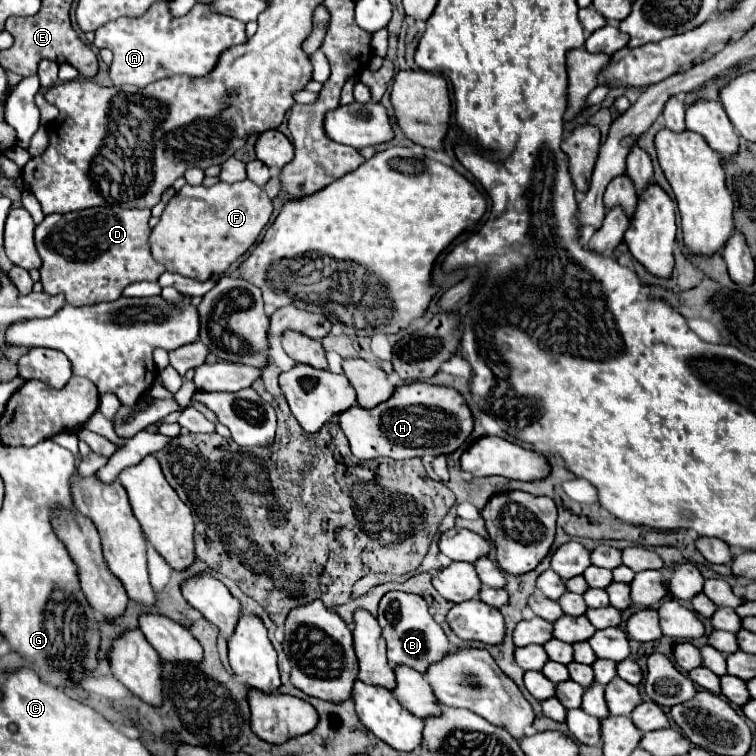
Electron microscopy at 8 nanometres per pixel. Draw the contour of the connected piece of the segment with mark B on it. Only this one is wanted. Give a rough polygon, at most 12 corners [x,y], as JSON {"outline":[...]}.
{"outline":[[388,592],[378,624],[392,666],[426,672],[450,642],[422,596]]}

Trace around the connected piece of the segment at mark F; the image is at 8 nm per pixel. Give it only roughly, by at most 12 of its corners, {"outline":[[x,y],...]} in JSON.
{"outline":[[250,180],[186,184],[150,234],[166,270],[222,276],[272,216]]}

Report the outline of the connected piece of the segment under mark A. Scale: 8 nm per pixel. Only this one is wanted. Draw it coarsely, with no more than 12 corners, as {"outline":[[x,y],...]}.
{"outline":[[168,2],[96,30],[114,86],[206,76],[244,22]]}

